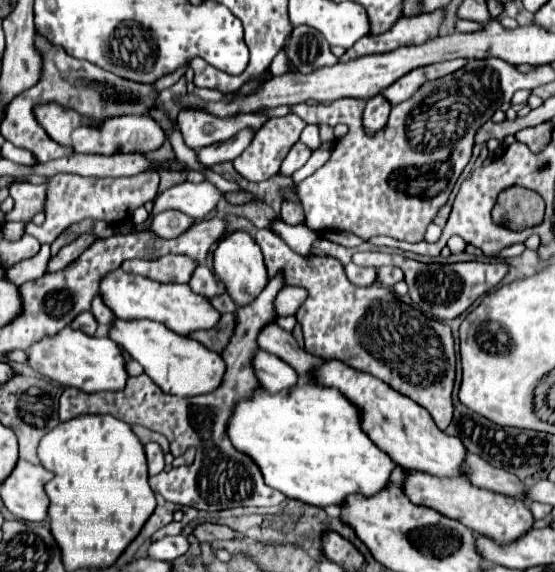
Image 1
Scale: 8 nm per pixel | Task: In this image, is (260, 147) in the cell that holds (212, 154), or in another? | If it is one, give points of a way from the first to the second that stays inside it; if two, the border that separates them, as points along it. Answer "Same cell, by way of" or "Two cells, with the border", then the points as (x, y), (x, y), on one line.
Two cells, with the border (233, 162), (236, 157), (239, 157), (248, 148), (252, 139), (256, 136), (257, 130)

